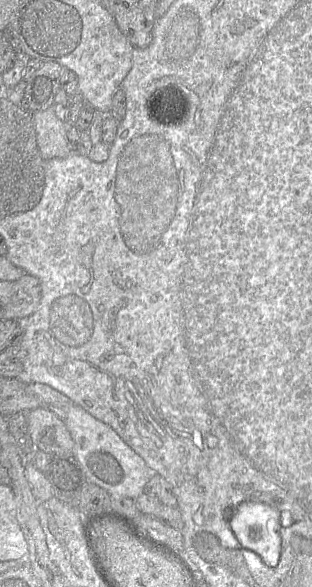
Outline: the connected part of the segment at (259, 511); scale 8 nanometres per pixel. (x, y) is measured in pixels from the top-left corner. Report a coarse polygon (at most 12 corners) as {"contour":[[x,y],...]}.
{"contour":[[263,502],[241,503],[230,519],[234,535],[264,536],[264,560],[281,554],[279,512]]}

